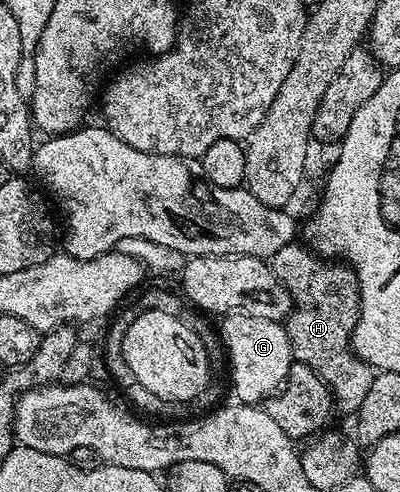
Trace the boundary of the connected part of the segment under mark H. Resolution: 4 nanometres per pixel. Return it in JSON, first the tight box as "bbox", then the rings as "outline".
{"bbox":[268,243,376,413],"outline":[[[298,243],[280,246],[268,260],[290,295],[292,307],[284,321],[290,349],[297,363],[309,366],[326,383],[337,411],[357,413],[376,375],[375,369],[356,355],[350,342],[360,314],[358,279],[345,263],[331,262],[305,243]]]}

